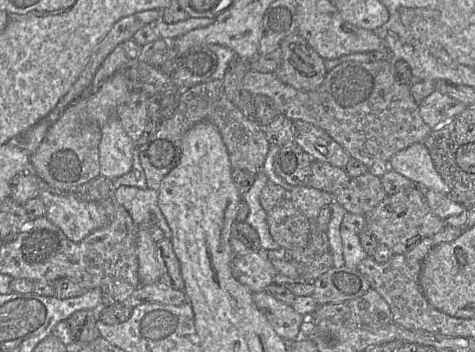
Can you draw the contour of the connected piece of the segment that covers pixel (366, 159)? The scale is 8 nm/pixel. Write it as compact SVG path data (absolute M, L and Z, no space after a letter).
M390 61L343 62L327 72L323 83L314 91L300 91L283 83L276 74L249 70L243 78L244 88L255 95L271 98L282 115L292 121L304 121L324 130L350 155L369 169L389 168L391 158L400 150L421 142L432 131L423 121L419 107L413 99L409 86L400 84Z

